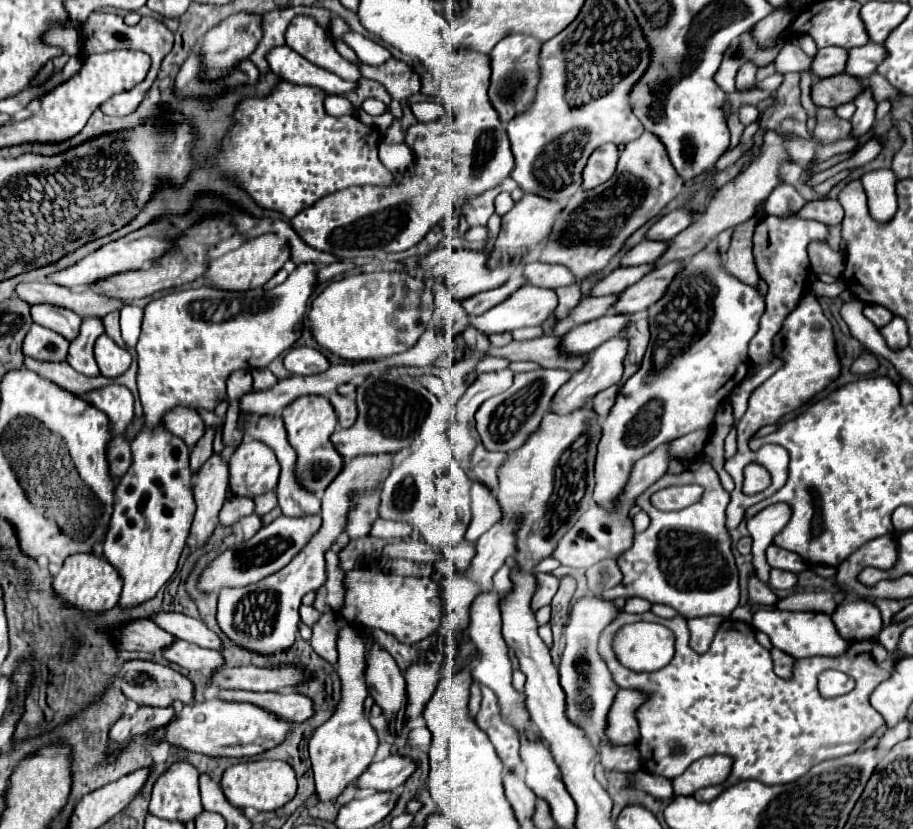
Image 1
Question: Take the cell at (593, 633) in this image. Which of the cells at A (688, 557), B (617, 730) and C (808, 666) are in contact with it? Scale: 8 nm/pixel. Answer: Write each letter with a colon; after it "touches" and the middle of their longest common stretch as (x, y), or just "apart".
A: touches (604, 597)
B: touches (607, 719)
C: touches (602, 655)

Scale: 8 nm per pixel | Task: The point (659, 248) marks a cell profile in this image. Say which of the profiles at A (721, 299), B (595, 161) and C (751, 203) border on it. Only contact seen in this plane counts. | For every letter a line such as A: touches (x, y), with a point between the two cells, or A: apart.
A: apart
B: apart
C: touches (663, 254)

